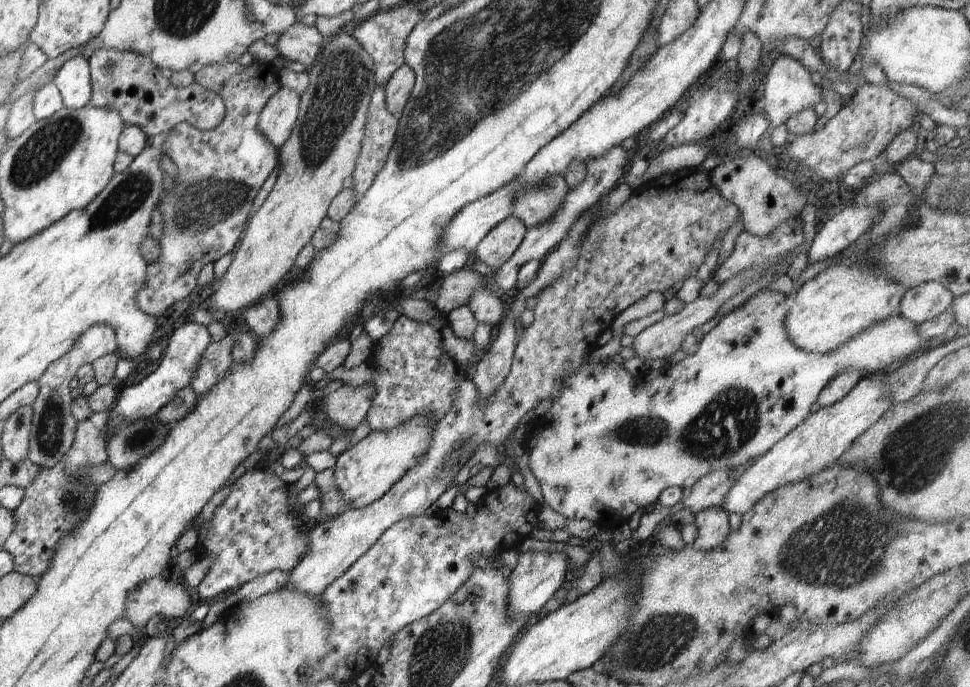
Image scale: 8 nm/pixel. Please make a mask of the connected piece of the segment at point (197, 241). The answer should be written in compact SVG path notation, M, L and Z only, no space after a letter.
M254 60L249 66L236 62L206 65L202 70L195 72L195 82L223 98L226 114L224 120L209 131L197 129L188 123L178 123L167 132L166 141L161 146L163 154L167 154L178 166L178 177L174 181L174 189L164 192L159 201L158 208L163 212L165 222L165 231L159 240L161 255L157 261L147 266L145 283L136 297L140 310L153 317L167 314L175 302L186 298L194 290L198 273L205 264L216 262L224 254L234 252L246 228L254 198L278 164L278 150L258 128L261 110L281 87L279 70L272 62L262 63L260 60Z

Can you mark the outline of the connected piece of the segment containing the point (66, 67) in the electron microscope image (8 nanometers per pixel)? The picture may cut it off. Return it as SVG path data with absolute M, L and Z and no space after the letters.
M82 55L70 57L59 69L53 83L66 107L79 109L91 102L91 70Z

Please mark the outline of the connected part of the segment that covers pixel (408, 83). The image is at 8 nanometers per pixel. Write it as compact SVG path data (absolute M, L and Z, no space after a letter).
M404 63L385 84L385 103L390 114L398 118L406 101L410 98L410 93L414 88L415 74L414 71Z

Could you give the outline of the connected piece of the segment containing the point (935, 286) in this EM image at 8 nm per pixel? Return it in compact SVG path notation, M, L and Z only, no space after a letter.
M928 281L907 290L901 300L900 316L919 325L948 312L954 299L942 283Z

